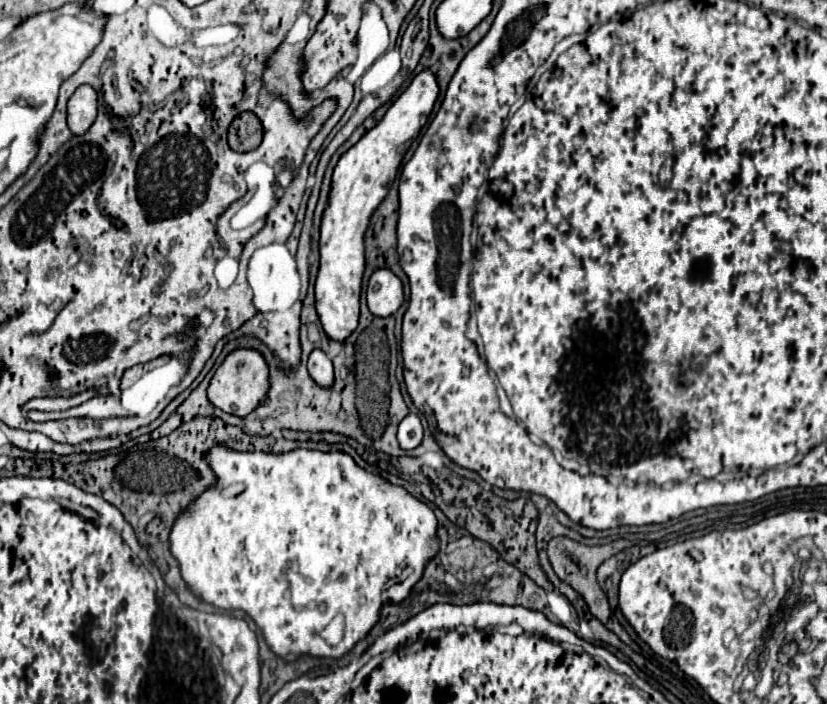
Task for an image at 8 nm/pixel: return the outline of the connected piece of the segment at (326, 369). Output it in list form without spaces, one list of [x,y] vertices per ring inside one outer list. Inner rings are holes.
[[[315,348],[309,354],[307,360],[307,368],[309,368],[309,376],[319,384],[319,386],[331,386],[333,384],[333,364],[327,358],[327,354],[319,348]]]

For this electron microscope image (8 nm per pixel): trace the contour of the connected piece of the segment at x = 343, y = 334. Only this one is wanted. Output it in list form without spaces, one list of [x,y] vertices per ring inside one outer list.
[[[429,70],[419,72],[407,90],[389,106],[381,122],[371,128],[355,146],[351,146],[337,162],[331,178],[329,202],[321,220],[321,266],[315,284],[315,306],[323,330],[331,340],[343,342],[359,320],[359,292],[365,270],[365,232],[371,214],[385,200],[389,184],[395,180],[397,170],[411,142],[419,136],[421,126],[429,120],[433,104],[439,96],[435,74]]]

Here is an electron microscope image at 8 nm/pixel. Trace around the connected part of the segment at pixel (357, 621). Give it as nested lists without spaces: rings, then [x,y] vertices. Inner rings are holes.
[[[215,444],[211,446],[205,454],[203,460],[207,460],[209,468],[215,474],[215,484],[207,488],[207,492],[199,494],[175,520],[171,526],[169,534],[169,550],[175,556],[175,560],[181,566],[181,576],[187,584],[187,588],[203,602],[217,606],[221,610],[243,610],[247,612],[259,630],[263,632],[263,638],[271,652],[283,662],[293,662],[299,656],[317,656],[317,658],[341,658],[345,656],[359,640],[363,640],[369,630],[379,622],[379,608],[383,604],[401,604],[413,590],[413,586],[421,580],[423,570],[431,558],[435,558],[439,550],[439,538],[437,538],[437,516],[435,512],[421,502],[419,498],[411,496],[403,486],[395,486],[387,482],[381,474],[367,472],[365,468],[357,466],[355,460],[345,454],[345,452],[321,452],[321,450],[307,450],[307,448],[295,448],[289,452],[235,452],[233,448],[227,448],[225,444]],[[405,570],[411,570],[411,574],[405,580],[399,580]],[[343,612],[345,614],[345,638],[341,646],[331,648],[327,646],[319,632],[331,622],[331,618]]]

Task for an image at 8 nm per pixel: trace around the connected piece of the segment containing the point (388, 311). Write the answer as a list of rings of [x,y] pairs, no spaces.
[[[381,268],[375,270],[373,276],[369,278],[369,286],[367,286],[367,304],[369,310],[375,316],[391,316],[399,310],[399,306],[403,304],[405,296],[403,296],[403,284],[401,280],[389,270],[389,268]]]

